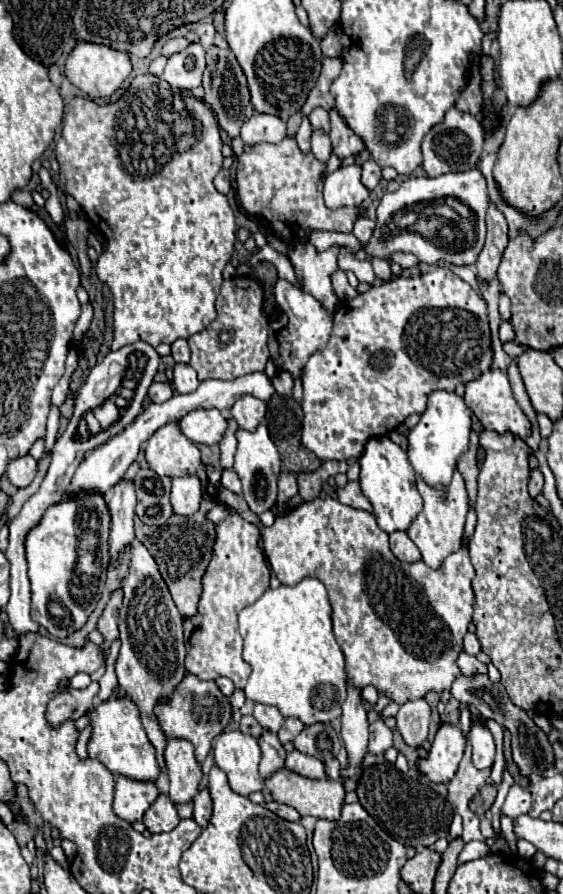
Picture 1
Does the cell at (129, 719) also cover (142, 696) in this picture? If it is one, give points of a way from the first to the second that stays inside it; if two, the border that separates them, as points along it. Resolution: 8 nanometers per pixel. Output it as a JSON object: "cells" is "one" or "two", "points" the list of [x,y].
{"cells":"two","points":[[120,691],[127,694],[135,702],[137,708],[139,708],[141,722],[145,727],[151,744],[155,747],[156,759],[159,765]]}

